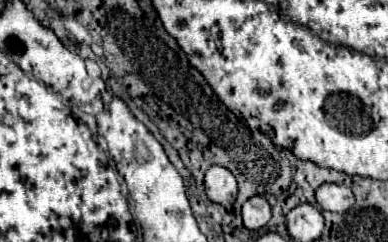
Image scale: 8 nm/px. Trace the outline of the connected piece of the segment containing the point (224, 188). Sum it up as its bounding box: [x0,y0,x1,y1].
[205,166,237,206]

